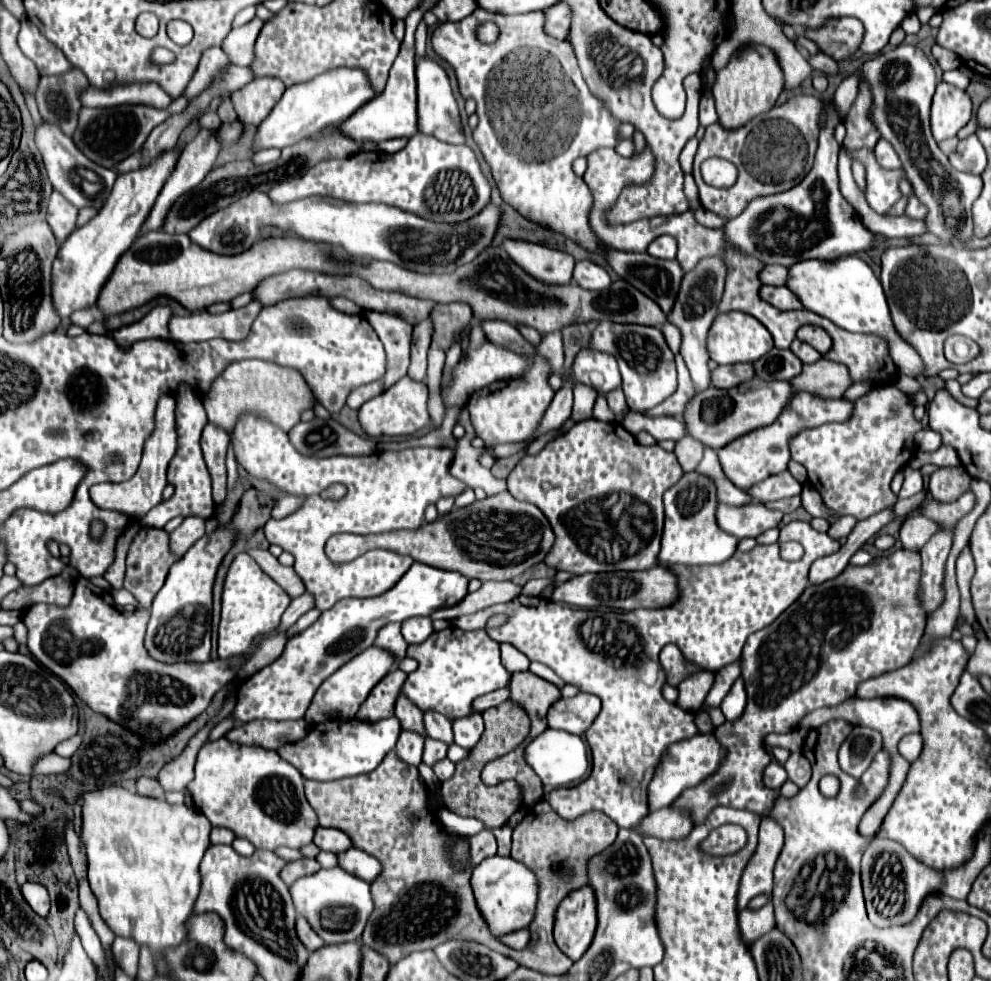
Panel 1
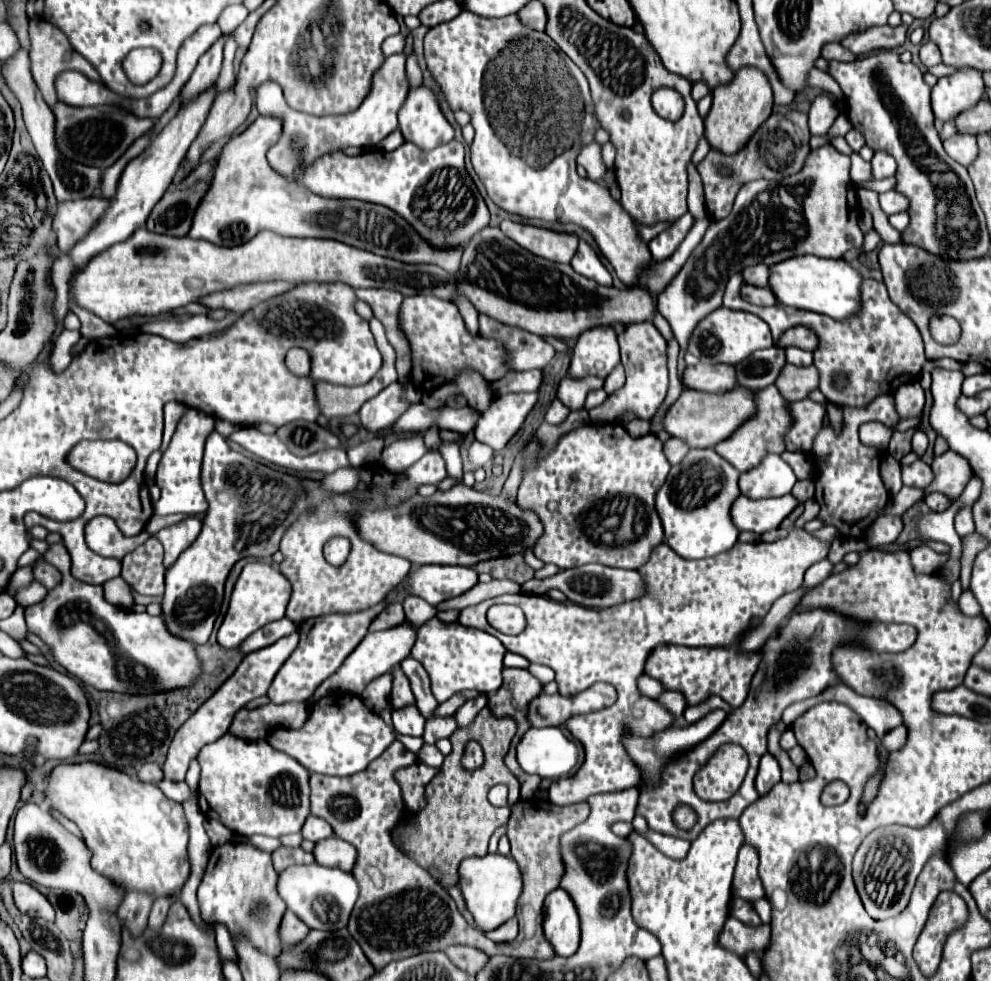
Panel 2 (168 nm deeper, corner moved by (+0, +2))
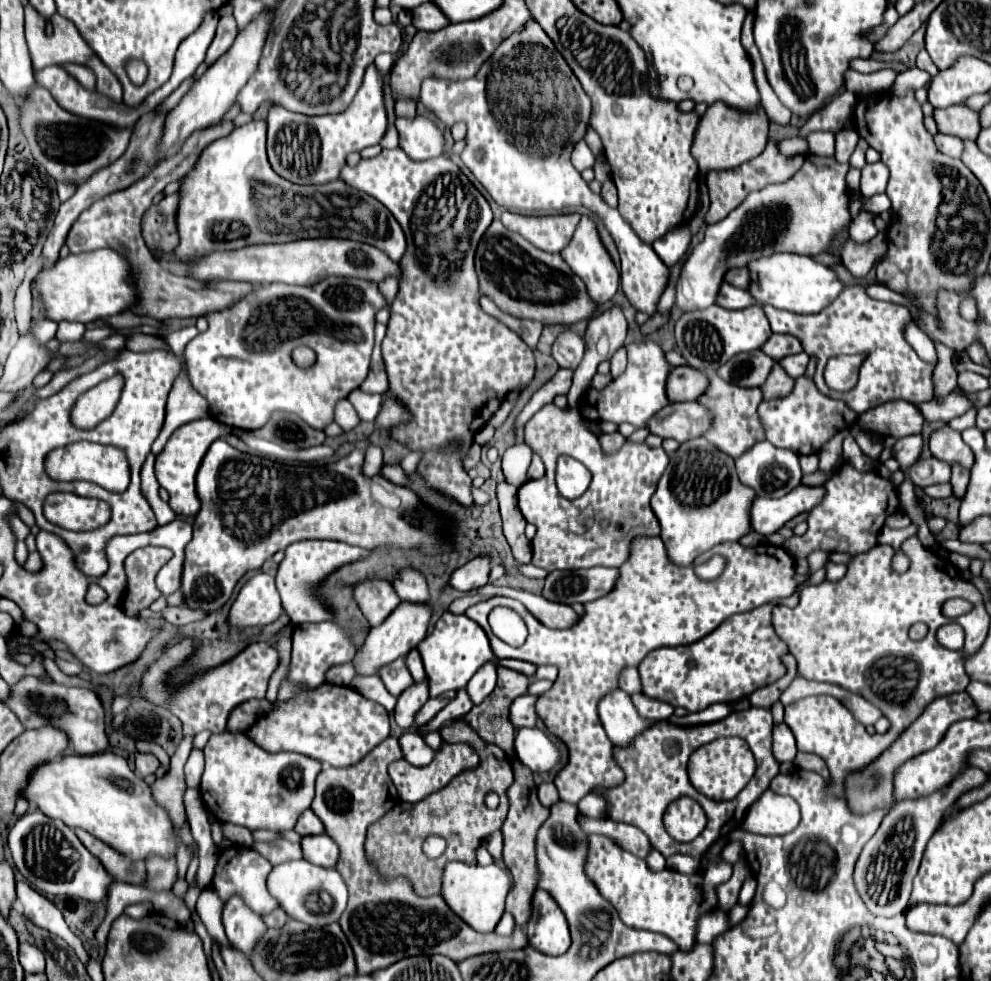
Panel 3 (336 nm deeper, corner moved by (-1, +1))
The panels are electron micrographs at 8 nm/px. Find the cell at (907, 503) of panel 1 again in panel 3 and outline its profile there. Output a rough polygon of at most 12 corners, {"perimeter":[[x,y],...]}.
{"perimeter":[[950,426],[934,430],[930,452],[948,464],[966,468],[974,454]]}

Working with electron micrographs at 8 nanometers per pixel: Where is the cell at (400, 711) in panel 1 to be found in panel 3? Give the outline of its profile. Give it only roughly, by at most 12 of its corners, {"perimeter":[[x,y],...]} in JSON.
{"perimeter":[[406,658],[378,670],[392,696],[400,696],[414,684]]}

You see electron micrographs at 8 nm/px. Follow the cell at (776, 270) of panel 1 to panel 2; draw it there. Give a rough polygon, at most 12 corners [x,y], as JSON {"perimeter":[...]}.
{"perimeter":[[771,267],[743,269],[745,283],[769,287]]}

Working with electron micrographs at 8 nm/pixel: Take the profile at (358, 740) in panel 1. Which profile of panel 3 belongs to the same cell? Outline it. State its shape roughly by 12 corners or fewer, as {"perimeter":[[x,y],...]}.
{"perimeter":[[348,686],[276,700],[244,732],[270,752],[352,766],[390,734]]}

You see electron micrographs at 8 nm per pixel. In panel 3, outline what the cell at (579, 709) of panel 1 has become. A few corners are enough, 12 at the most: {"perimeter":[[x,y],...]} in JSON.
{"perimeter":[[518,696],[510,706],[514,728],[536,726],[536,696]]}

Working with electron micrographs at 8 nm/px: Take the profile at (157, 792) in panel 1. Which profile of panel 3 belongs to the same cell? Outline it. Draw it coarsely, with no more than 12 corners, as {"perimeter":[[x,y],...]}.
{"perimeter":[[136,754],[136,770],[154,774],[160,762],[154,754]]}

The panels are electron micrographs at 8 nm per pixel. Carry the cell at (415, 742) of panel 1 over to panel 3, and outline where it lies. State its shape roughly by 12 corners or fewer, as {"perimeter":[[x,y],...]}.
{"perimeter":[[428,680],[414,682],[398,696],[396,724],[412,728],[428,700]]}

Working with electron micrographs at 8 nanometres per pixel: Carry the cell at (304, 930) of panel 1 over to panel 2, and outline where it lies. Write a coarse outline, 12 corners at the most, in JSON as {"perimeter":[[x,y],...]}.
{"perimeter":[[287,911],[281,939],[287,947],[297,945],[311,929]]}

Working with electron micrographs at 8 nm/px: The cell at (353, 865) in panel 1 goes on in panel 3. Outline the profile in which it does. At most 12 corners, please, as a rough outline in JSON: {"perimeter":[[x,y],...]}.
{"perimeter":[[326,834],[300,840],[304,860],[334,868],[338,846]]}

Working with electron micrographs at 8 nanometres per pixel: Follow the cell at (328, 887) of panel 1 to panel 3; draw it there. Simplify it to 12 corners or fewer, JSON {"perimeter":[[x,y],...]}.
{"perimeter":[[274,866],[268,892],[308,926],[338,922],[348,888],[334,868]]}

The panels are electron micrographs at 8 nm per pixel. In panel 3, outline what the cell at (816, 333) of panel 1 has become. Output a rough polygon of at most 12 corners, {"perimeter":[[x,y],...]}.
{"perimeter":[[772,334],[760,348],[780,362],[784,356],[802,352],[798,338]]}

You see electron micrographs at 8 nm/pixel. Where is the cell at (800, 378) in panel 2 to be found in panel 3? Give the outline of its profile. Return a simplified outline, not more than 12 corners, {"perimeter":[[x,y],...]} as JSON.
{"perimeter":[[780,364],[772,370],[760,390],[764,400],[784,398],[794,380]]}

